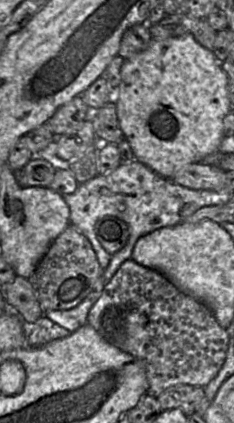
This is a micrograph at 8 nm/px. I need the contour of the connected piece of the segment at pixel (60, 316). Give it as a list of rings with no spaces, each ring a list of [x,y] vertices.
[[[104,279],[98,281],[95,289],[73,309],[49,310],[45,311],[43,315],[72,333],[87,323],[88,313],[100,298],[105,284]]]

